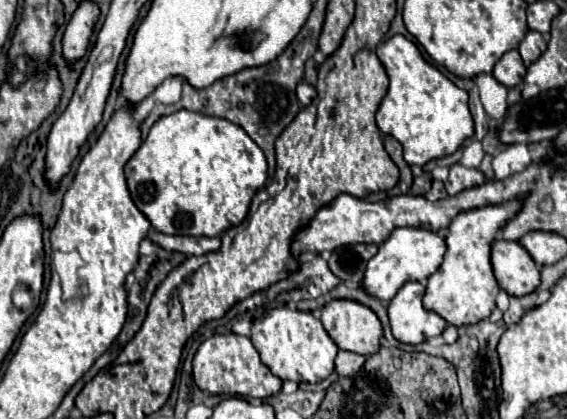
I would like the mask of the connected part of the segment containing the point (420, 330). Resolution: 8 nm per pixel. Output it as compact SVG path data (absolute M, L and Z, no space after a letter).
M410 281L400 287L394 299L388 305L388 319L392 327L392 335L400 343L418 345L430 337L436 337L444 331L446 323L440 315L426 311L422 307L424 285L418 281Z

